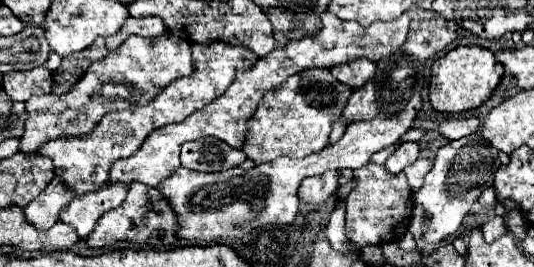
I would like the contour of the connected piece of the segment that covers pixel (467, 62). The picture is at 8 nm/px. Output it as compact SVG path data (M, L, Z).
M456 47L446 53L446 57L438 59L432 65L432 83L430 83L430 103L440 113L462 113L480 107L486 103L494 89L500 85L504 71L496 61L494 53L482 47Z

